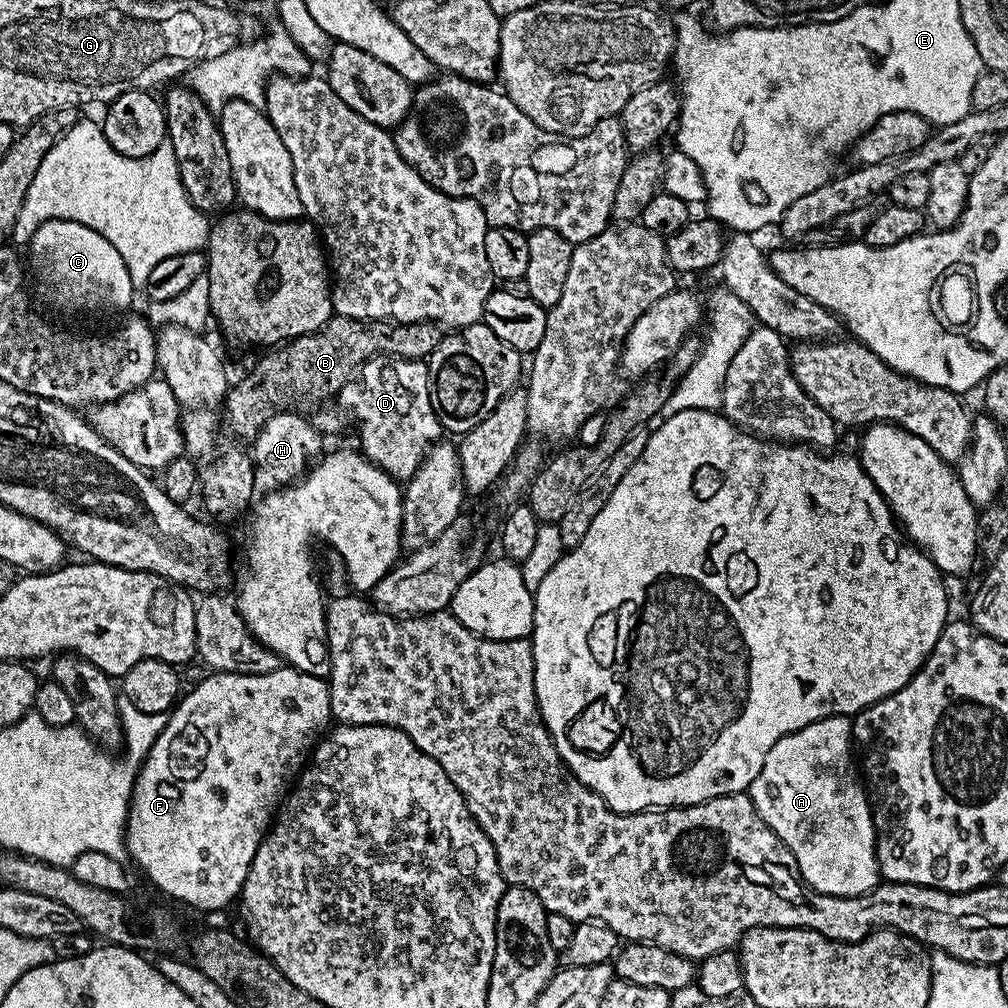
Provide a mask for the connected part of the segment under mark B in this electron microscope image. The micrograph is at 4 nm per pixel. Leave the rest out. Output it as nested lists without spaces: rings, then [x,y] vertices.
[[[333,315],[316,332],[309,335],[296,336],[275,350],[268,350],[264,357],[253,366],[240,381],[229,387],[226,397],[228,413],[222,416],[222,424],[240,440],[251,442],[262,430],[262,426],[278,410],[287,409],[295,400],[328,400],[335,397],[345,385],[357,375],[361,365],[375,356],[394,356],[401,360],[424,360],[440,344],[442,332],[437,325],[397,324],[395,320],[359,320],[349,316]]]

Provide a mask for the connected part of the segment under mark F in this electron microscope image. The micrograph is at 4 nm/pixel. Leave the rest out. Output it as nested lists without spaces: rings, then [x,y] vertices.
[[[282,666],[270,674],[238,674],[237,672],[212,672],[197,688],[181,695],[171,709],[168,721],[158,738],[153,742],[136,774],[130,797],[130,807],[126,821],[126,852],[136,859],[136,864],[148,875],[148,880],[156,888],[161,888],[168,896],[197,908],[200,912],[216,912],[239,897],[248,877],[248,867],[252,864],[258,846],[264,837],[289,791],[290,785],[299,777],[310,753],[315,749],[322,733],[333,719],[328,693],[327,679],[299,672],[297,668]]]

